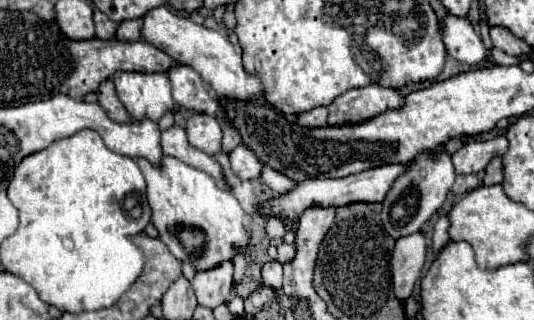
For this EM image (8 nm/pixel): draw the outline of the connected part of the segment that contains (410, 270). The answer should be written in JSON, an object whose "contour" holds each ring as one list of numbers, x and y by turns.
{"contour":[[411,234,399,238,391,258,391,276,393,292,399,300,407,300,413,292,413,286,425,264,425,238,423,234]]}

